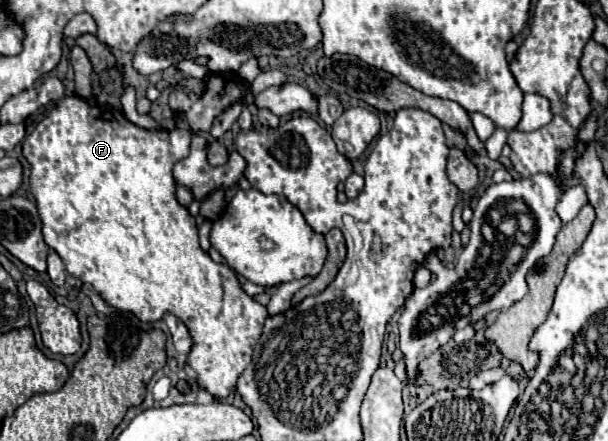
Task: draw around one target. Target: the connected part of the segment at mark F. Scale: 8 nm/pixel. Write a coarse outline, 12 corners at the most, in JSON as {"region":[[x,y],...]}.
{"region":[[63,98],[23,142],[43,238],[235,390],[267,308],[175,198],[189,130]]}

